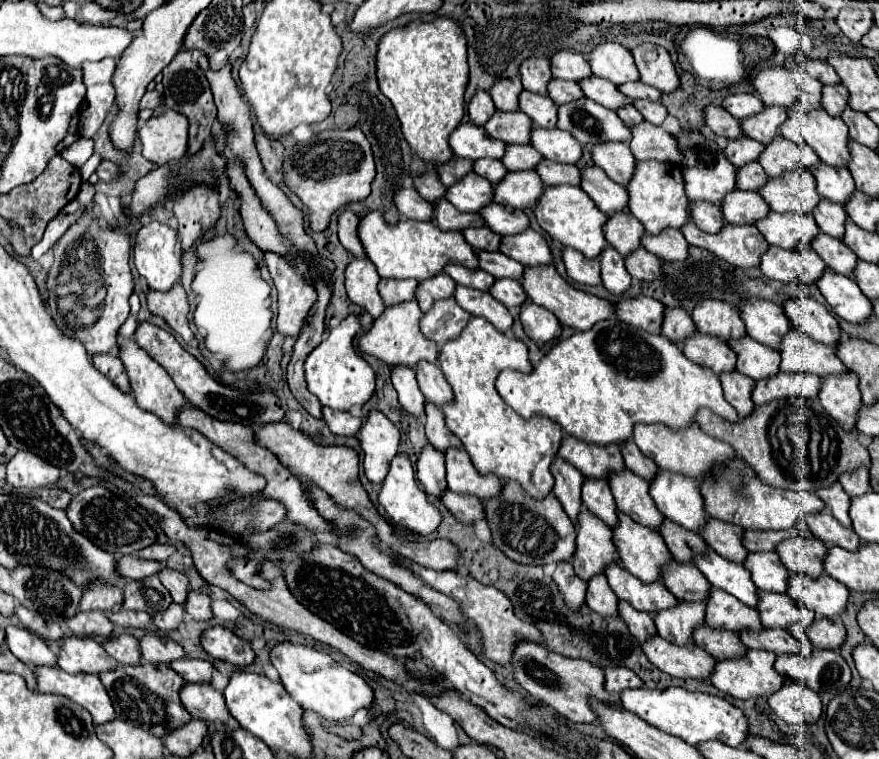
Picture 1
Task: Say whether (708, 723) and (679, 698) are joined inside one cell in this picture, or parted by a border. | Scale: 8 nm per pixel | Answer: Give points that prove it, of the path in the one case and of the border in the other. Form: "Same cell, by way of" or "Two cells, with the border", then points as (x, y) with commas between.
Same cell, by way of (696, 708)

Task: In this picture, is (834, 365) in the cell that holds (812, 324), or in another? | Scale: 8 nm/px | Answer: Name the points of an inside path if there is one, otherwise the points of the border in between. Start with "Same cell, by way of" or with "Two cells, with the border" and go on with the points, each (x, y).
Two cells, with the border (791, 326), (799, 327), (803, 329), (803, 332), (810, 335), (812, 339), (835, 348)

